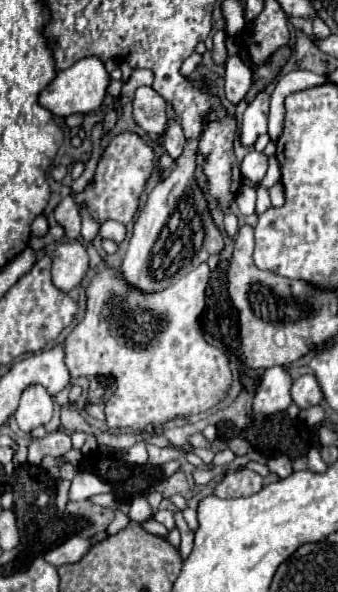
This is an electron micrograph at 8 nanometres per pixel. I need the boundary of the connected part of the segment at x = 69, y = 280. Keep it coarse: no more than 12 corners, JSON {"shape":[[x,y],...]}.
{"shape":[[61,242],[51,276],[61,292],[81,284],[89,254],[81,242]]}

